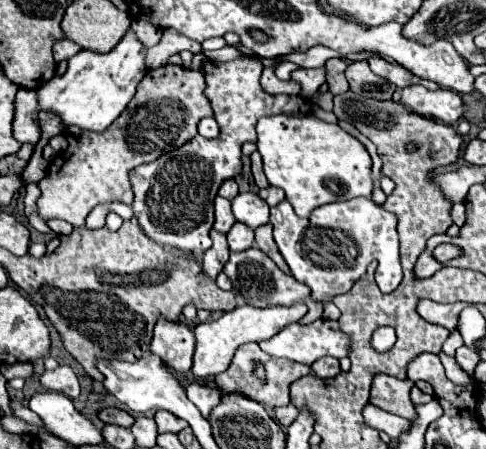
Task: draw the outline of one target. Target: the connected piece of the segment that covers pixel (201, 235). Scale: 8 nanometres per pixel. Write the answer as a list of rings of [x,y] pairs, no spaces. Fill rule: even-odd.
[[[250,58],[206,62],[202,66],[202,74],[206,76],[206,94],[220,126],[220,138],[208,140],[194,136],[184,146],[130,172],[130,184],[134,190],[132,210],[140,228],[152,242],[188,254],[208,250],[212,244],[208,234],[214,222],[214,198],[224,180],[236,178],[242,172],[240,146],[245,142],[256,143],[258,120],[270,114],[306,116],[310,112],[308,102],[300,96],[264,92],[260,86],[262,68],[262,62]]]

